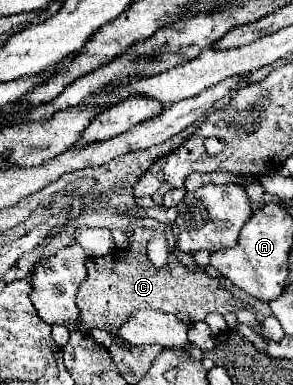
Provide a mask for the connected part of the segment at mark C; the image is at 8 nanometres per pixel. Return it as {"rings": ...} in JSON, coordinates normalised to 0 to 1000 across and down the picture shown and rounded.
{"rings":[[[580,592],[567,600],[573,618],[594,629],[573,629],[580,642],[577,686],[549,701],[536,701],[502,675],[502,629],[522,613],[522,597],[454,597],[454,634],[440,649],[413,655],[392,649],[365,665],[297,670],[297,722],[270,738],[263,753],[263,795],[276,805],[276,852],[352,852],[386,857],[406,842],[433,836],[433,821],[447,821],[454,805],[481,800],[522,800],[549,810],[584,810],[631,842],[659,842],[672,831],[693,831],[713,810],[795,810],[816,800],[850,800],[816,774],[788,769],[775,748],[761,748],[734,722],[720,722],[700,701],[652,701],[625,691],[594,660],[604,618]]]}

